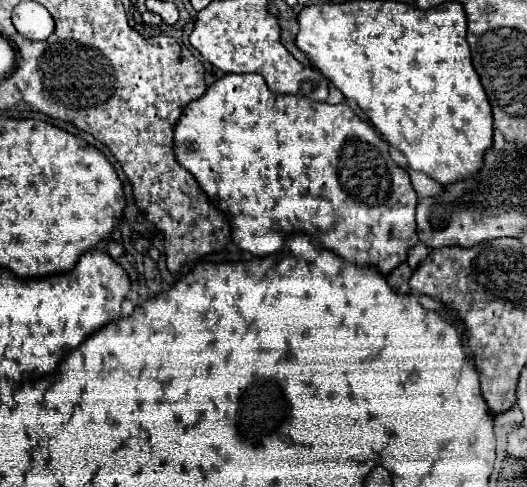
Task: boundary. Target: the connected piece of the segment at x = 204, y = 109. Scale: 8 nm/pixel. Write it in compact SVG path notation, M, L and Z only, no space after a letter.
M226 74L224 78L216 80L212 86L206 88L204 96L198 100L192 100L186 108L184 114L178 118L174 126L174 156L184 166L200 184L204 194L208 194L208 200L226 214L228 224L230 224L230 234L232 242L240 248L250 252L252 256L268 256L276 254L284 246L284 234L294 234L294 232L304 232L316 240L324 240L326 248L338 254L340 258L354 262L358 266L364 264L374 264L384 276L390 274L398 264L406 262L406 252L418 242L416 236L416 204L418 196L410 184L410 176L404 168L400 168L392 156L390 156L390 146L388 142L382 140L382 154L380 154L380 134L364 122L346 102L344 104L328 104L328 102L314 102L298 96L276 96L266 88L266 82L260 74Z

